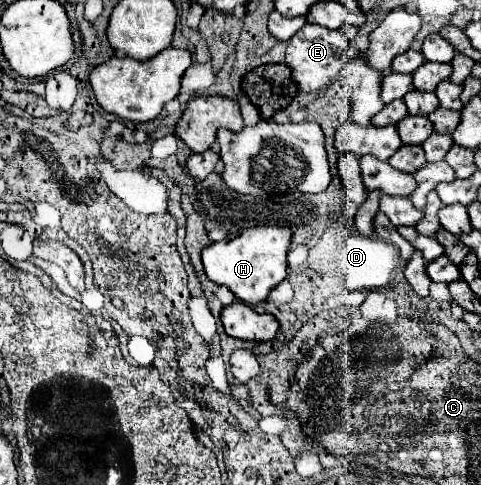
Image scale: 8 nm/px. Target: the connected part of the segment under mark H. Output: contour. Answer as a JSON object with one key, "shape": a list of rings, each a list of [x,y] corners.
{"shape":[[[258,226],[246,228],[240,236],[232,240],[220,240],[202,250],[202,262],[206,276],[226,286],[234,296],[246,304],[260,304],[268,298],[270,290],[286,278],[286,254],[290,246],[292,232],[284,226]]]}

